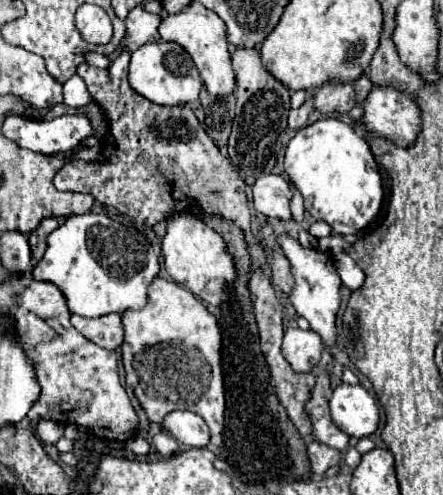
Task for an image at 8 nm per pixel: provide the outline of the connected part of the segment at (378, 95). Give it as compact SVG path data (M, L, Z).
M371 88L361 104L365 108L363 130L391 138L399 146L411 146L415 142L421 130L419 106L415 106L409 94L395 88Z

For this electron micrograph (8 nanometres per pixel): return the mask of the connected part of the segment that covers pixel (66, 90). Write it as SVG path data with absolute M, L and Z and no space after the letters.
M69 78L65 84L63 84L63 102L68 106L79 107L95 103L95 99L87 92L87 88L83 85L81 78Z

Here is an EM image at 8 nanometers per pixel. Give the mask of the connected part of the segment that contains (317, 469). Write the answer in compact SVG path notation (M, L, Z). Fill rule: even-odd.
M319 442L307 444L307 456L309 456L313 478L323 478L327 468L339 464L339 452L331 450L329 446L319 444Z

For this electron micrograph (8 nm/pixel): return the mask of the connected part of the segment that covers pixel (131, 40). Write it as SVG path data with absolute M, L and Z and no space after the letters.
M135 6L125 18L125 36L121 40L121 50L133 52L147 42L159 42L159 14L149 14L143 6Z

